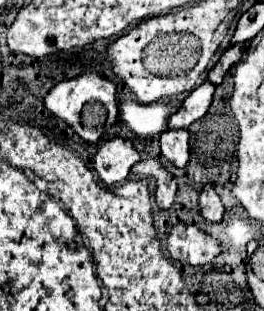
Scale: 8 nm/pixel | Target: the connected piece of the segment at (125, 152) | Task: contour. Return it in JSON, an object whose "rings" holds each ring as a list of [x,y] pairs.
{"rings":[[[124,138],[106,140],[94,154],[94,168],[108,186],[124,182],[136,162],[140,162],[140,154],[134,144]]]}

